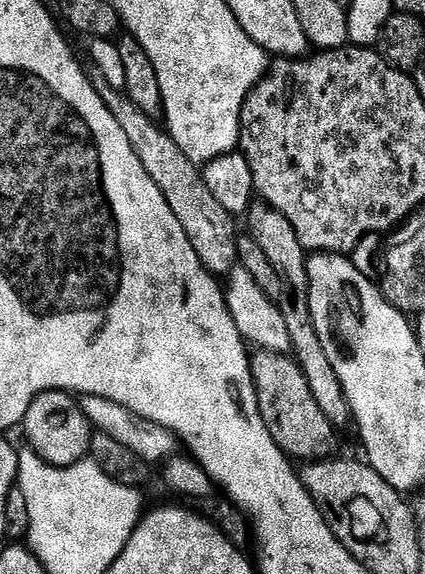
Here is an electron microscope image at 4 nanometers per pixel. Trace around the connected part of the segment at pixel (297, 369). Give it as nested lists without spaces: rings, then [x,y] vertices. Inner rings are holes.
[[[258,349],[250,358],[250,370],[260,403],[260,415],[286,456],[298,463],[329,461],[338,449],[339,430],[320,411],[304,371],[290,353]]]

